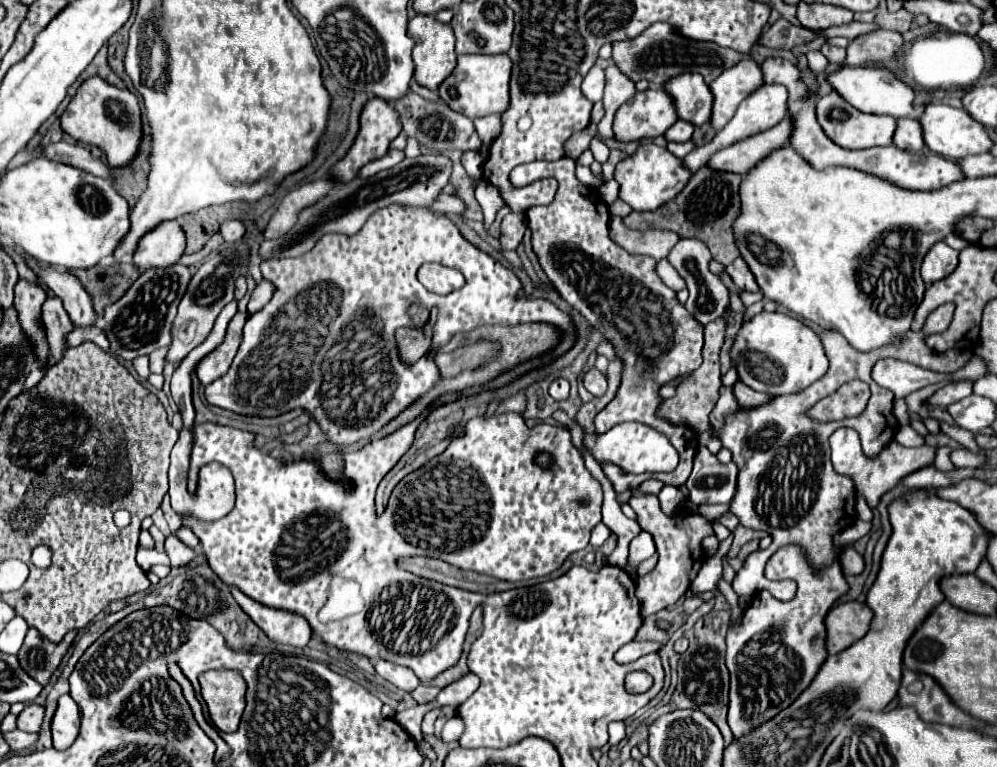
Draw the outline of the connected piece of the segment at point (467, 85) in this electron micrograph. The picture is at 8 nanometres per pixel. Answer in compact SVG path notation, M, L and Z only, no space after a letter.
M458 55L458 65L454 73L438 87L438 95L454 111L476 119L486 115L502 115L510 105L510 71L512 61L508 55Z

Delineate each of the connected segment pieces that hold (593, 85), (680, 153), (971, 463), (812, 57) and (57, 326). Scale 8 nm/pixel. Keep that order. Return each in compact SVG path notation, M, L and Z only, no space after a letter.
M594 65L588 71L588 75L582 81L582 93L592 103L596 103L596 101L602 99L602 93L604 93L604 69L602 67Z
M688 139L688 141L684 141L684 143L668 143L668 147L666 149L670 149L672 151L672 155L676 155L676 157L680 157L680 159L684 159L692 149L694 149L696 145L694 145L694 141L692 139Z
M960 449L960 451L952 451L950 459L956 467L978 467L980 465L980 457L976 457L974 453L970 453L968 449Z
M810 51L806 57L808 57L810 69L826 69L828 67L828 59L820 51Z
M58 297L46 299L46 303L42 305L42 321L50 343L50 355L54 361L62 361L62 355L68 349L66 337L74 329L74 325L70 323L70 317L66 315L62 301Z

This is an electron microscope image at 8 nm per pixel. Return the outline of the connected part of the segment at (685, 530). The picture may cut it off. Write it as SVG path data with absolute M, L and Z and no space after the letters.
M640 495L640 497L630 497L630 507L638 515L638 523L644 531L652 533L656 549L658 549L658 565L644 577L636 579L636 597L640 599L640 613L644 617L658 613L660 609L674 605L684 591L690 587L694 581L698 569L702 567L702 537L712 535L712 525L706 519L682 519L682 517L666 517L660 509L658 497L656 495Z

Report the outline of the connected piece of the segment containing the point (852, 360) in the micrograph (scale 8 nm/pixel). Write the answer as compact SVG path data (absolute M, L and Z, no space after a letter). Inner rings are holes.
M826 331L824 335L820 335L820 339L830 359L830 369L820 381L816 381L814 385L810 385L800 393L774 397L768 405L750 411L738 409L734 415L726 419L724 429L718 431L722 445L732 451L732 461L738 465L738 491L730 501L730 511L740 519L744 527L764 529L772 535L772 545L750 553L742 569L736 573L732 587L740 597L750 597L762 591L764 565L770 559L770 555L784 545L798 545L804 551L808 563L812 563L816 571L826 569L834 563L836 551L832 545L832 535L856 521L856 509L854 509L856 491L850 477L838 475L832 469L828 437L840 427L852 427L860 435L864 453L868 457L874 457L880 453L884 445L890 443L890 439L898 431L898 423L890 415L894 395L870 379L870 371L874 363L884 357L894 357L924 369L952 373L960 369L966 363L966 359L972 355L962 351L946 351L938 355L936 351L926 347L924 333L914 333L914 331L910 331L904 343L900 343L898 347L882 347L870 353L856 351L836 331ZM854 379L866 381L872 391L864 415L850 417L844 421L832 421L824 425L818 425L802 415L816 401L824 399L826 395L832 395L844 383Z

